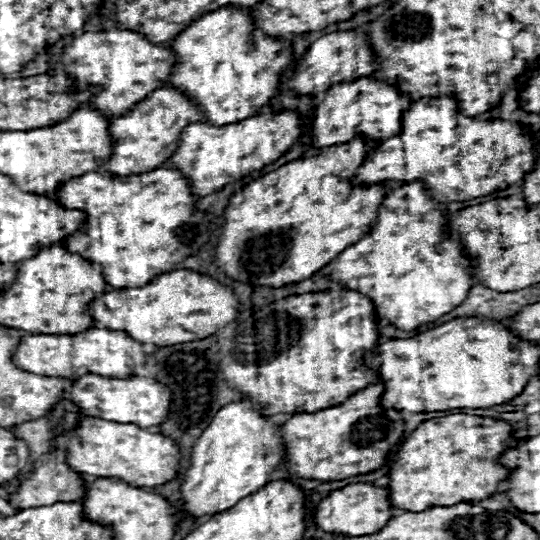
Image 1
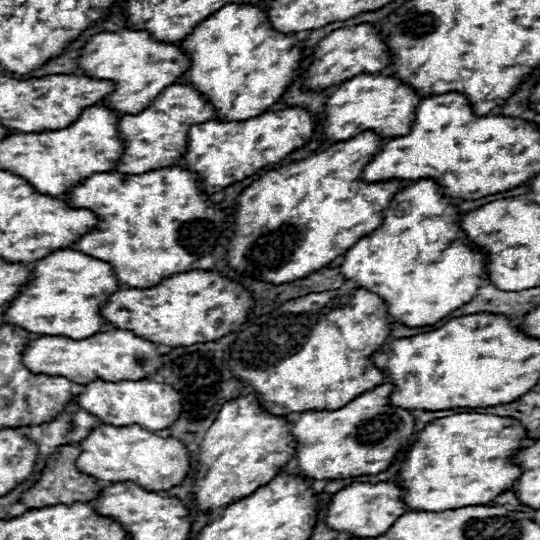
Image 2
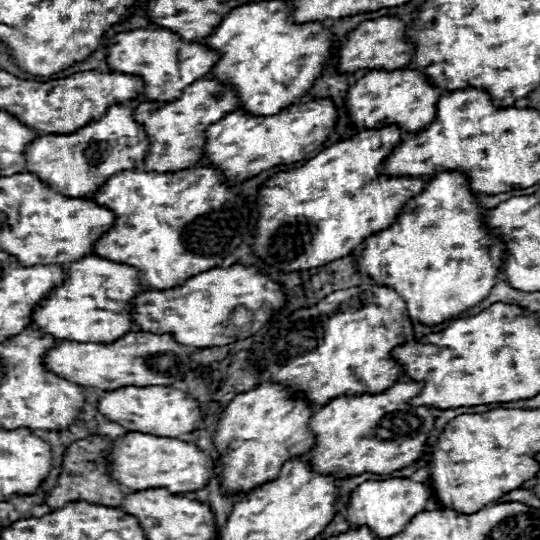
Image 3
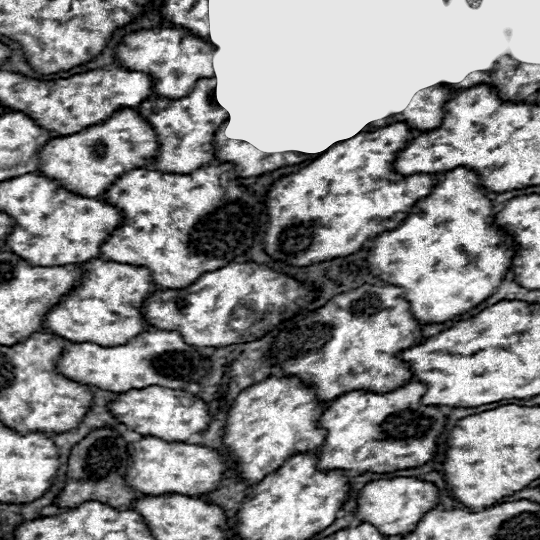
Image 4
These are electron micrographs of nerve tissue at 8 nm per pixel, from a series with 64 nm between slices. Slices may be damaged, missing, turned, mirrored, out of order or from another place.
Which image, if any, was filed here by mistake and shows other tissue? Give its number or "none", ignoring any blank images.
none

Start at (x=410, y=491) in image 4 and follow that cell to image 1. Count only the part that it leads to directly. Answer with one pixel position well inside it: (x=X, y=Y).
(x=357, y=510)

